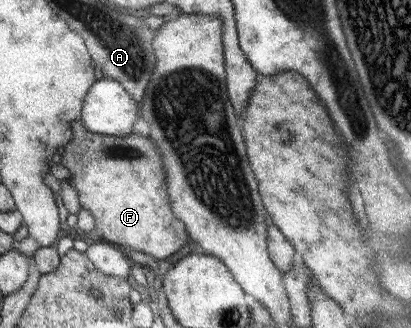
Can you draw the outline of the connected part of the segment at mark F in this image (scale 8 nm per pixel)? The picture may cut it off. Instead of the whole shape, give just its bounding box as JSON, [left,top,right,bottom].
[60,120,190,260]

